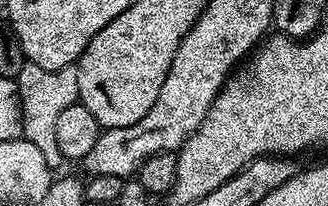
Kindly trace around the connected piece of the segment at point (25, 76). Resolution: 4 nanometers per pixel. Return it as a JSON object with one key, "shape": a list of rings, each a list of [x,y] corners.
{"shape":[[[27,62],[16,79],[22,103],[22,136],[44,154],[51,170],[58,170],[58,167],[63,167],[64,161],[60,146],[56,146],[56,121],[63,110],[68,110],[68,106],[79,103],[78,69],[71,66],[60,70],[44,70],[44,66]]]}

